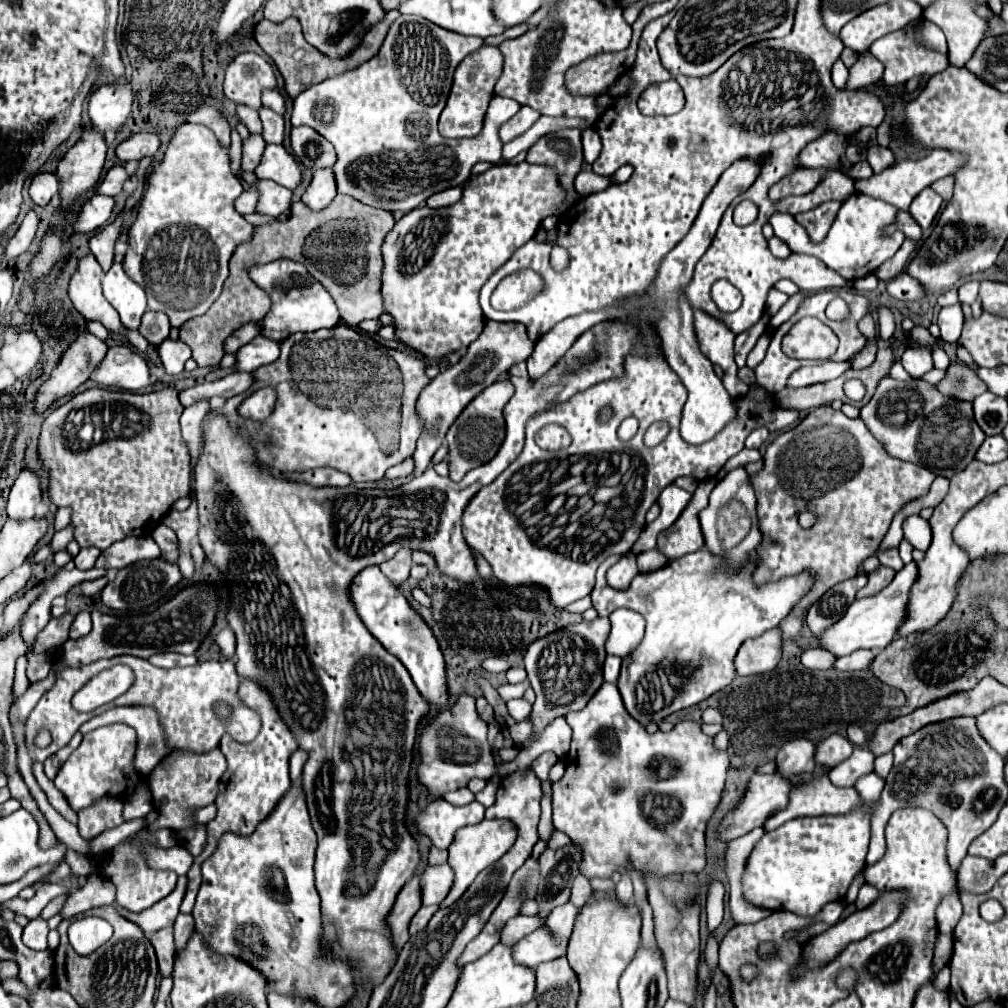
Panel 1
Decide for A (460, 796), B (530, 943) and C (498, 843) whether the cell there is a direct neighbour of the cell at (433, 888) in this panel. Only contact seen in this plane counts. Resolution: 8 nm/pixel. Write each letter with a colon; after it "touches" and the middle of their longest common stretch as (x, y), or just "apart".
A: apart
B: apart
C: touches (451, 884)

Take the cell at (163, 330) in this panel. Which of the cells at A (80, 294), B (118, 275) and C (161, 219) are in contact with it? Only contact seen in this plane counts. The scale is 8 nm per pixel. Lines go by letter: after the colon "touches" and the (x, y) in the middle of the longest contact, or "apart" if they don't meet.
A: touches (143, 336)
B: touches (141, 318)
C: touches (163, 313)

